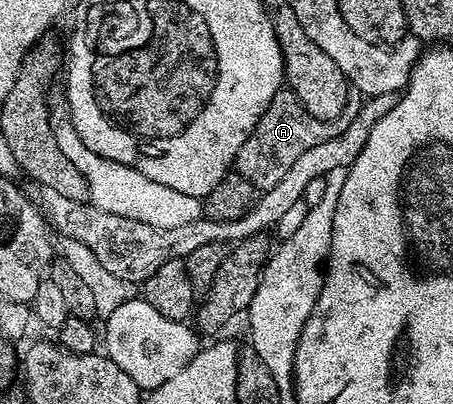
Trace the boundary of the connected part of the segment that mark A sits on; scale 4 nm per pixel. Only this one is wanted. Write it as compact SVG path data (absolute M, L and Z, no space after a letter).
M280 88L276 91L273 99L270 100L270 106L264 111L264 115L260 115L260 119L256 123L256 127L248 135L248 139L244 139L244 143L234 160L233 168L244 179L248 179L248 183L252 183L255 189L259 191L270 189L280 182L280 179L287 174L288 167L304 151L307 151L313 144L323 143L328 136L328 130L326 129L328 129L327 122L318 121L312 115L308 115L306 108L299 103L298 97L290 88Z

